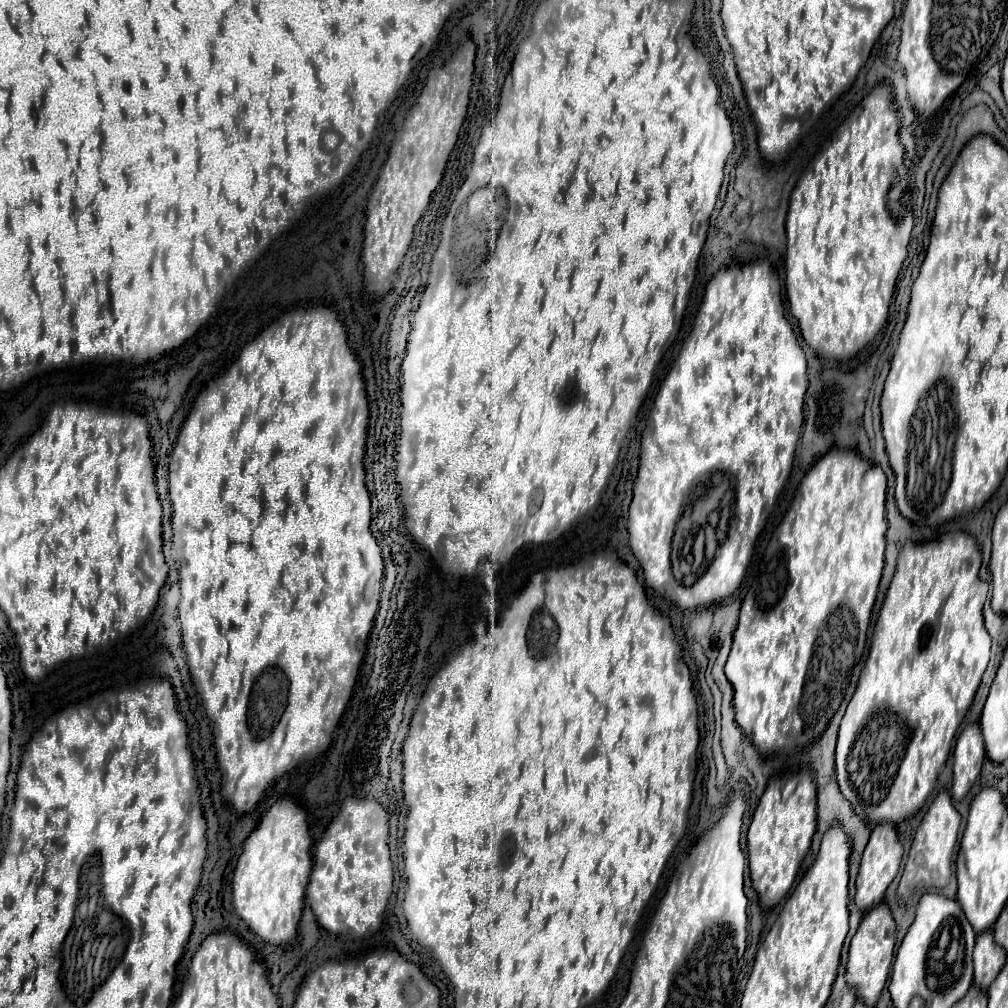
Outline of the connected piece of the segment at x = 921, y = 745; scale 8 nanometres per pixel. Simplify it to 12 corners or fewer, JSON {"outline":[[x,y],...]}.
{"outline":[[967,532],[905,542],[841,720],[871,824],[925,804],[991,648]]}

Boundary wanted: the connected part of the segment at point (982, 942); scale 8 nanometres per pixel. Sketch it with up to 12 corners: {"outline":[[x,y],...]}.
{"outline":[[991,930],[979,932],[973,950],[973,984],[987,990],[1007,954]]}

